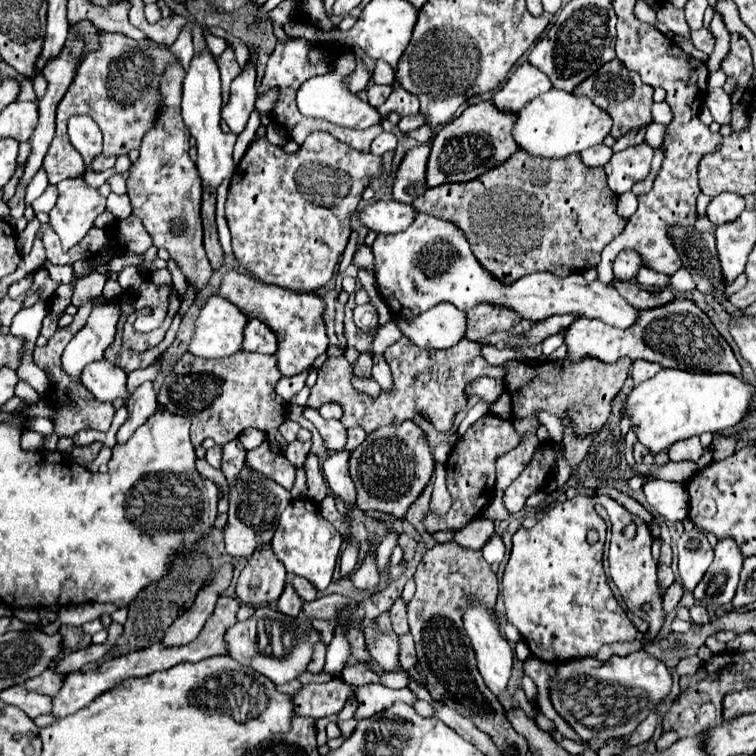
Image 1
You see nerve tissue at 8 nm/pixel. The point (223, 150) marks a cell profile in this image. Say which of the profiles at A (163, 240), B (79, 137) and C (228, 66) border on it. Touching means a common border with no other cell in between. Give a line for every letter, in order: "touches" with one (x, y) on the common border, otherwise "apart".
A: touches (179, 106)
B: apart
C: touches (219, 78)

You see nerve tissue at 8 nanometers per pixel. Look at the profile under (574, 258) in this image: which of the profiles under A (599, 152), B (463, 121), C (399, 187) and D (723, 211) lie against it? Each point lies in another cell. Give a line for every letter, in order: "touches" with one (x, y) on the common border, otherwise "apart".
A: touches (586, 164)
B: touches (478, 176)
C: touches (420, 195)
D: apart

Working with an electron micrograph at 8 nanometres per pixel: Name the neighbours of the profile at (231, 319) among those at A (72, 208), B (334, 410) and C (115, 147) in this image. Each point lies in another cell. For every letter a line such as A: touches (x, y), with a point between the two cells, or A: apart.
A: apart
B: apart
C: apart

